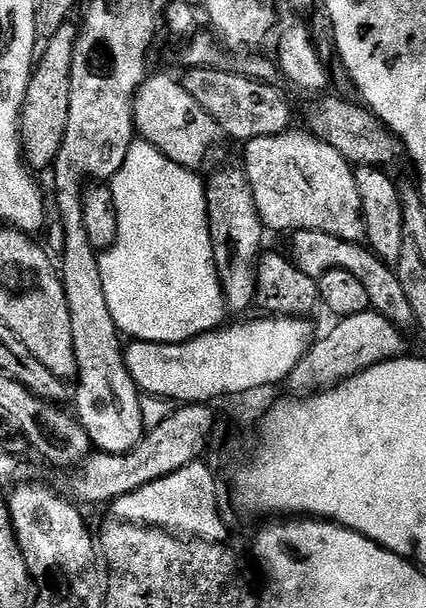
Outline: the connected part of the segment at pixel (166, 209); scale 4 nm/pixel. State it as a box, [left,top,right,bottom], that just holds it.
[97,141,227,343]

